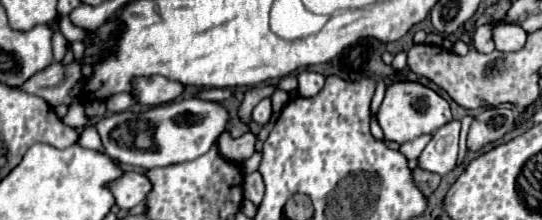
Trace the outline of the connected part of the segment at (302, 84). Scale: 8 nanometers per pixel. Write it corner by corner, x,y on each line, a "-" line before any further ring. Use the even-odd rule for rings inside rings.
303,70
303,72
299,72
297,80
299,80
299,94
301,96
315,96
323,88
325,76
311,72
311,70

